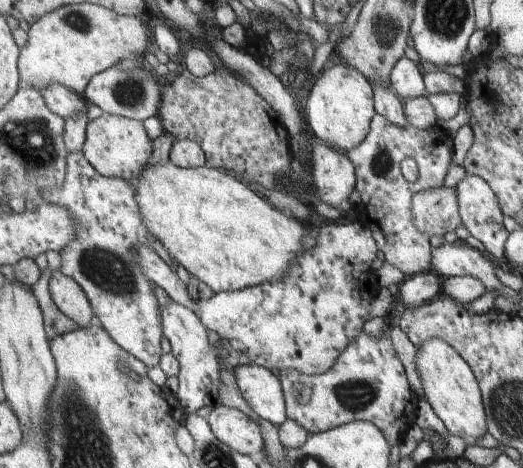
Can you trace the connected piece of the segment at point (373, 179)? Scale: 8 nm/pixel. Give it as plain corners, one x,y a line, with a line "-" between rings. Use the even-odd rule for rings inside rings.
376,114
372,119
369,135
348,155
357,165
357,190
361,195
361,204
365,207
371,223
369,229
385,262
392,263
406,277
431,271
435,273
429,236
413,221
412,199
421,190
443,187
447,169
451,165
453,138
437,125
431,130
420,130
414,125
400,128
385,119
385,116
-
405,159
414,159
418,166
420,175
415,182
407,181
407,177
403,175
401,163

